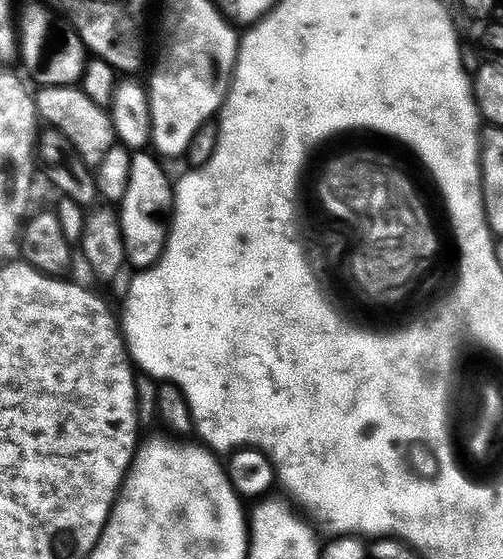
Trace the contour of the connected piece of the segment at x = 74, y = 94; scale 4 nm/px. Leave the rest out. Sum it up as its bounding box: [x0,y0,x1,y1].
[34,85,117,167]

